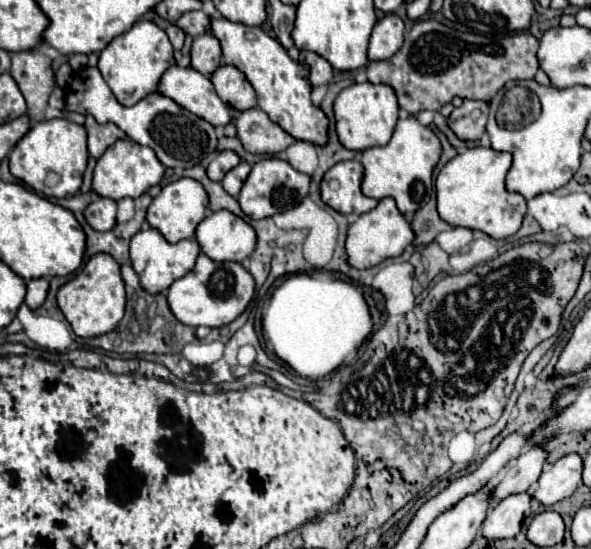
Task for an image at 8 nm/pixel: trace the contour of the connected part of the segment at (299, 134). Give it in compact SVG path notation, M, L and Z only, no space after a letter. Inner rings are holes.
M213 18L213 30L221 42L223 60L237 66L251 82L257 92L257 106L277 122L289 136L315 146L325 146L329 140L329 118L311 102L309 66L293 60L287 50L261 28L249 28L245 24L231 22L227 18ZM251 34L251 36L249 36Z

